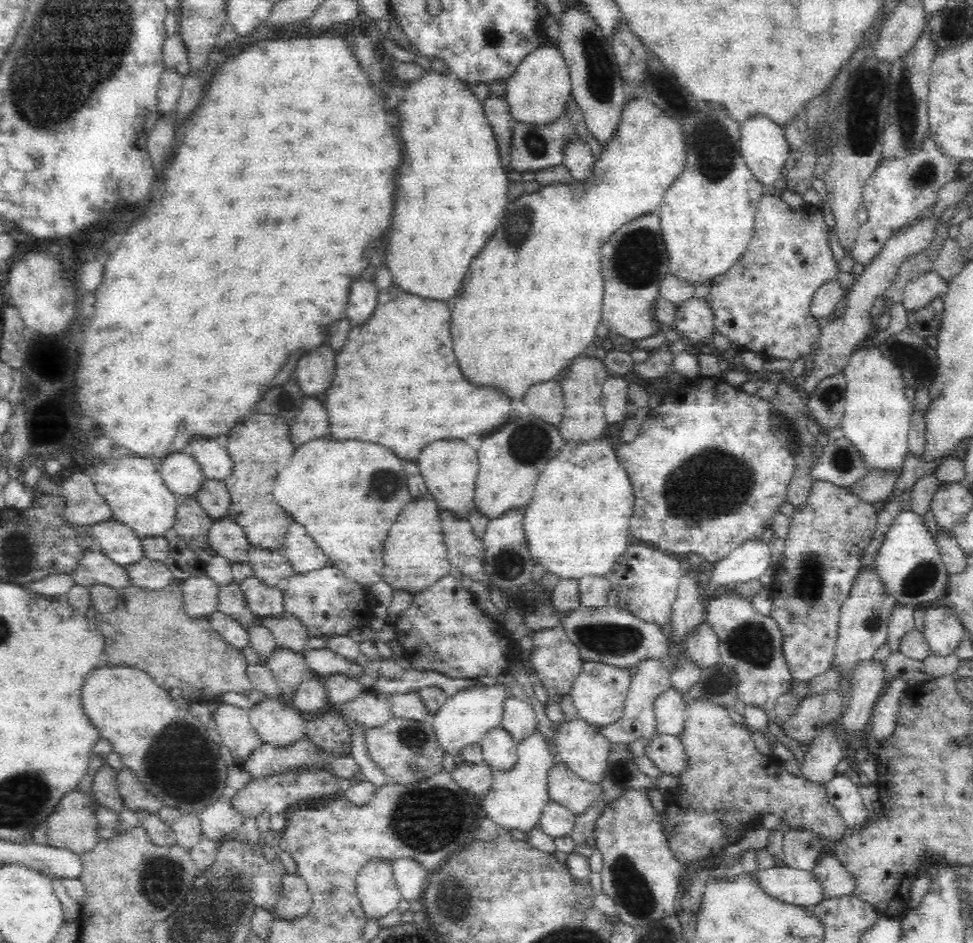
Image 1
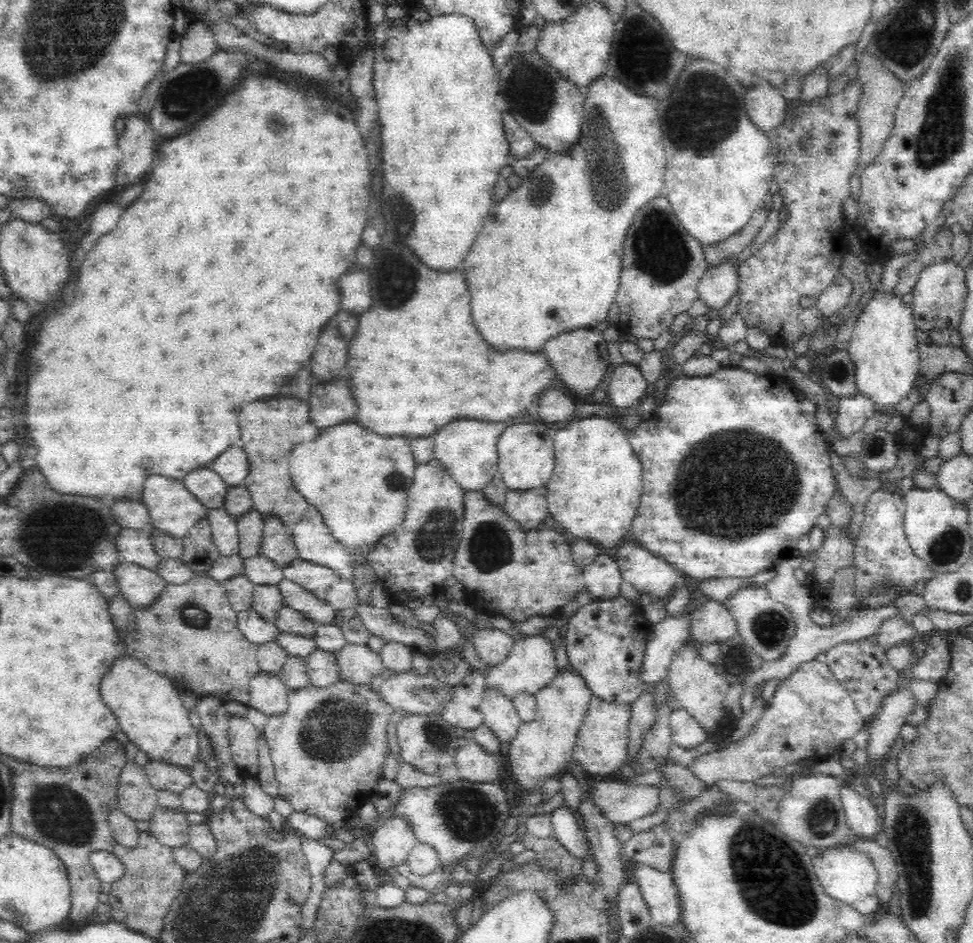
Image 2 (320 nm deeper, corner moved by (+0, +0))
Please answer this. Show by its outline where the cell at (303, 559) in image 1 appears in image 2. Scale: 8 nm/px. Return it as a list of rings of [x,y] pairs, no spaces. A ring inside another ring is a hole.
[[[308,506],[302,520],[292,524],[288,532],[296,547],[298,559],[333,568],[350,578],[350,555],[330,535],[320,512],[314,506]]]

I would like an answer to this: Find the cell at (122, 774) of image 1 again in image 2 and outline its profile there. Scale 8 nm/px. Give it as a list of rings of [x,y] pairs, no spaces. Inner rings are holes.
[[[149,760],[142,765],[146,778],[157,791],[170,791],[179,794],[193,783],[190,773],[182,767],[176,767],[158,761]]]

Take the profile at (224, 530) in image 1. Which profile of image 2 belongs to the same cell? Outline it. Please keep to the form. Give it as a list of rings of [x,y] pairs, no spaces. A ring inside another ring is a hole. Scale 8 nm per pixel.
[[[250,508],[235,518],[239,554],[243,557],[260,555],[260,537],[262,535],[264,519],[258,511]]]

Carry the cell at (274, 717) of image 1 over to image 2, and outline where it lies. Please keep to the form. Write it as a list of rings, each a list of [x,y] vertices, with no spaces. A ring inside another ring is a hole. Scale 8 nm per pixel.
[[[261,672],[251,682],[247,706],[268,717],[281,717],[288,712],[289,691],[276,675]]]

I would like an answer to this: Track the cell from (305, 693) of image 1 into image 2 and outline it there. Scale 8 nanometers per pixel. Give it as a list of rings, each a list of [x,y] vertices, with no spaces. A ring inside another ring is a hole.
[[[320,649],[305,658],[304,668],[310,686],[326,688],[338,682],[336,658],[336,655]]]

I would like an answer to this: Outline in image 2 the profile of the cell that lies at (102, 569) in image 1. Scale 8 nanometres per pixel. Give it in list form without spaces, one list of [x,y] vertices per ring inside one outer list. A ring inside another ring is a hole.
[[[134,563],[114,564],[110,570],[117,590],[131,607],[140,607],[153,602],[161,594],[165,582],[154,571]]]

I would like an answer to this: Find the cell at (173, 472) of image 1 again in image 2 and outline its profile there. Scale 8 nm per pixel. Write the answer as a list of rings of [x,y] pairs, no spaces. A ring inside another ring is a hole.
[[[207,465],[194,468],[180,480],[183,482],[183,488],[186,488],[206,510],[222,507],[228,486],[220,475]]]

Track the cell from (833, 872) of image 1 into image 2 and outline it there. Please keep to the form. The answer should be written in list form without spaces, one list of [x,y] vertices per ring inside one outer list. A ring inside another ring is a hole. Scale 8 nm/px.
[[[875,839],[862,840],[866,840],[866,842],[854,842],[854,844],[846,845],[846,849],[866,857],[872,863],[872,867],[874,867],[874,896],[880,903],[889,901],[897,876],[891,852],[888,848],[881,848]]]

